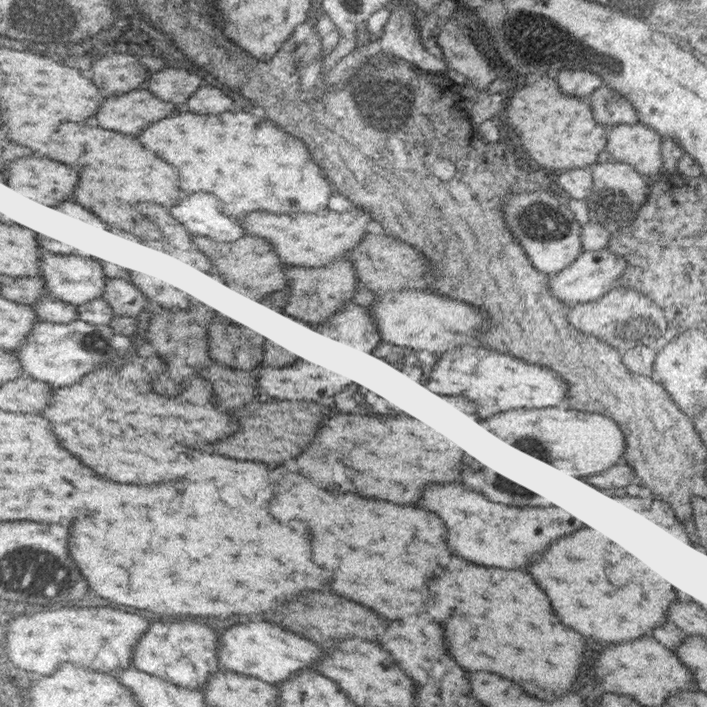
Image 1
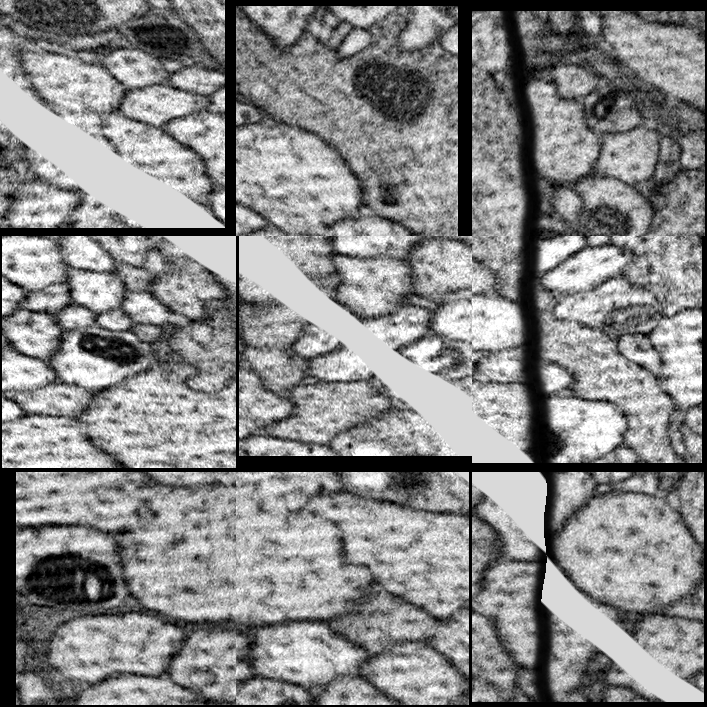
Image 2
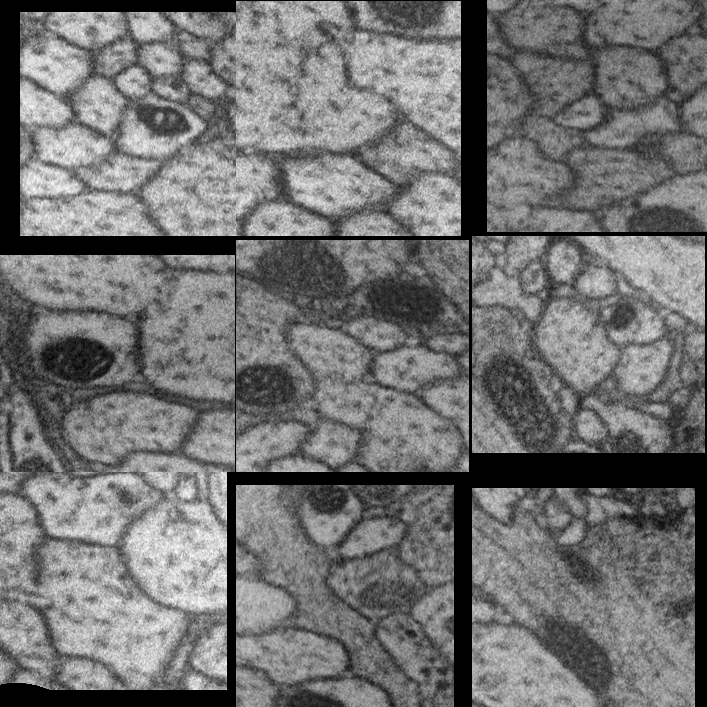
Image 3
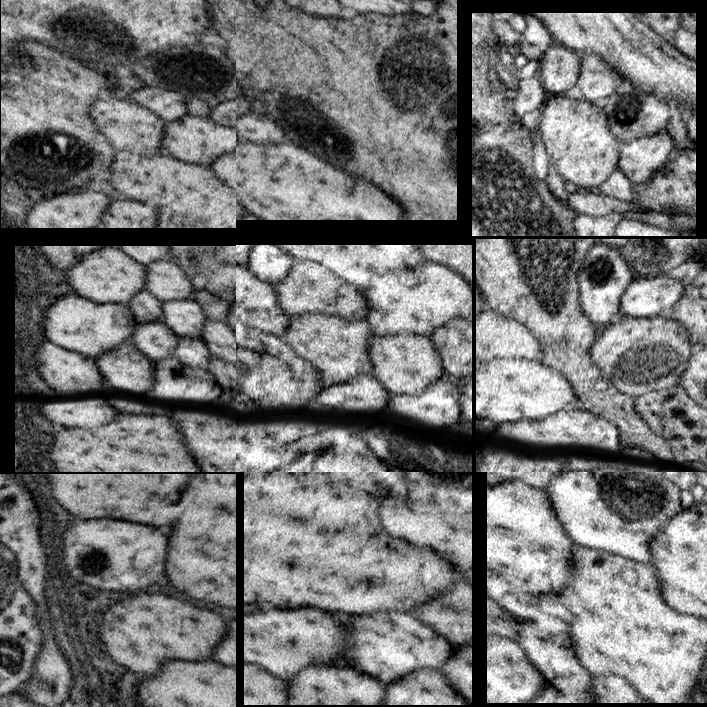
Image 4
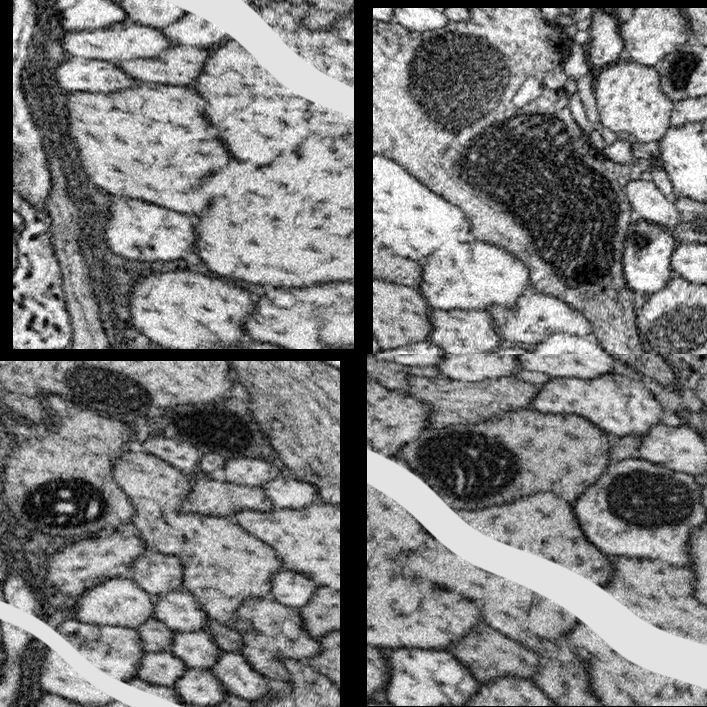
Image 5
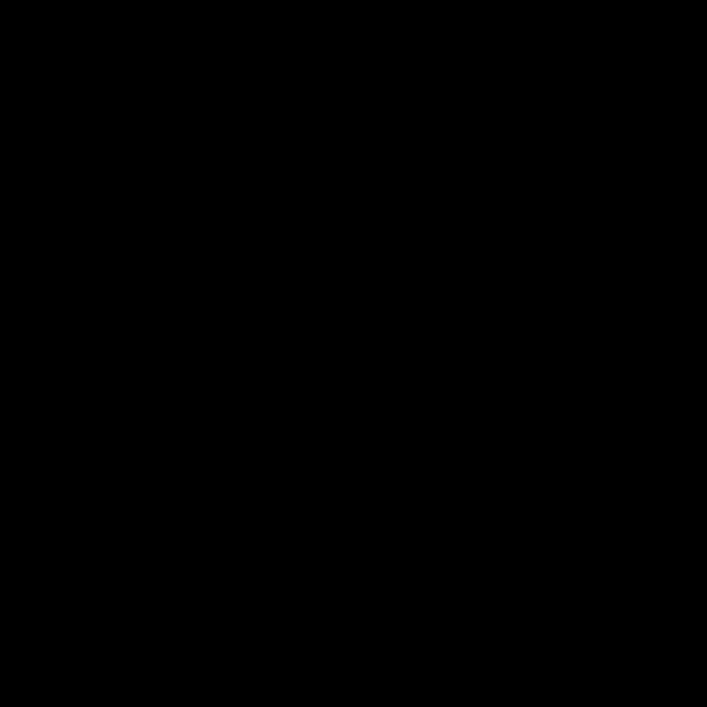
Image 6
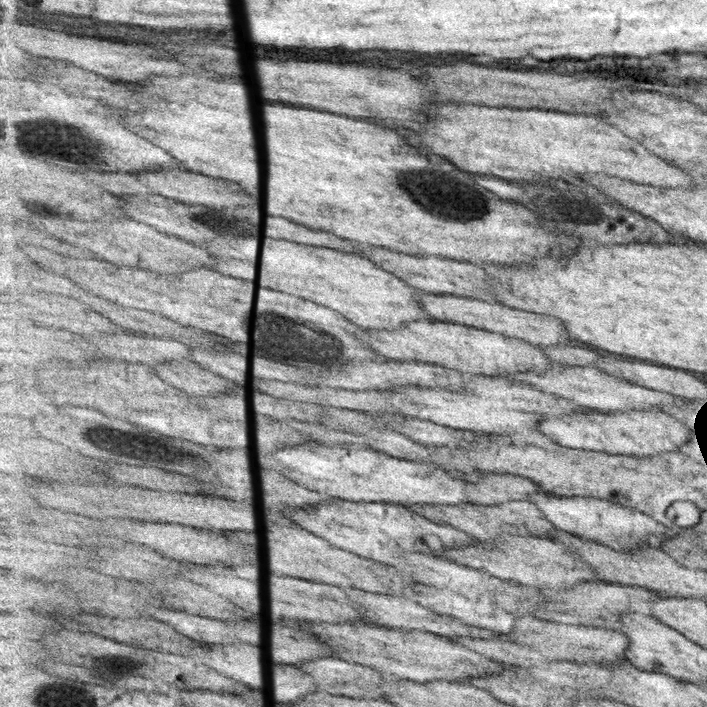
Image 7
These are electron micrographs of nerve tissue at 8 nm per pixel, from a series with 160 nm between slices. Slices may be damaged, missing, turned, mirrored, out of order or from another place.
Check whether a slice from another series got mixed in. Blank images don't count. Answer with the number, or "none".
7

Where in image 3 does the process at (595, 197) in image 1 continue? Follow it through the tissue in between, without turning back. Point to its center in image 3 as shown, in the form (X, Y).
(636, 441)

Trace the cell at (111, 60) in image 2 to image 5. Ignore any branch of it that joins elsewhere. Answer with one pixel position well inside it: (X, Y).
(181, 455)

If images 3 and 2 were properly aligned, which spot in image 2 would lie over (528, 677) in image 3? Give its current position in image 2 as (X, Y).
(315, 184)

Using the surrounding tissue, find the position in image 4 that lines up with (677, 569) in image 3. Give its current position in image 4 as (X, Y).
(438, 72)

